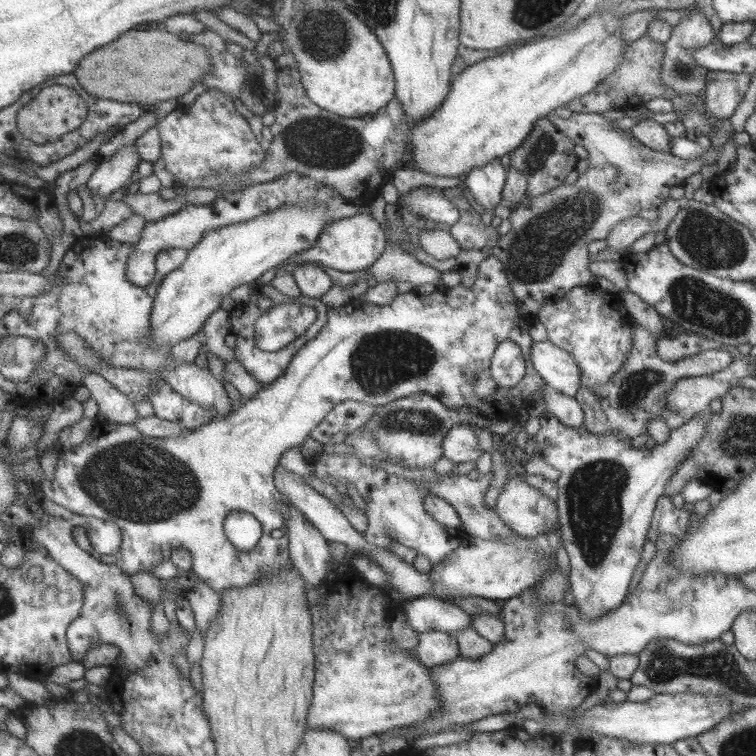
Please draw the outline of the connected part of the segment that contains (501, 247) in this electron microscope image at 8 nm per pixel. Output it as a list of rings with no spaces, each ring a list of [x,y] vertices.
[[[548,112],[545,116],[557,128],[570,138],[574,145],[582,145],[589,153],[588,162],[590,170],[592,166],[596,166],[596,172],[602,170],[606,164],[610,164],[620,170],[620,177],[614,184],[598,184],[594,182],[596,176],[588,170],[586,174],[582,174],[573,184],[562,182],[557,188],[551,192],[532,197],[528,204],[517,206],[512,210],[509,220],[511,221],[511,230],[500,235],[497,243],[489,249],[483,250],[464,250],[461,249],[460,254],[456,258],[458,262],[457,272],[461,274],[463,280],[462,286],[470,288],[477,280],[480,264],[487,260],[488,257],[494,256],[498,258],[505,267],[507,278],[514,291],[514,299],[518,303],[518,315],[520,318],[534,315],[539,316],[540,307],[547,300],[563,299],[574,287],[595,284],[596,276],[590,271],[589,265],[593,260],[593,256],[588,254],[588,244],[592,240],[604,240],[610,235],[610,231],[622,220],[630,217],[636,217],[641,210],[657,209],[667,199],[667,190],[674,186],[680,186],[690,176],[700,172],[704,165],[714,165],[718,160],[716,148],[721,148],[728,141],[730,135],[734,132],[731,128],[730,120],[718,120],[716,122],[716,144],[711,144],[709,152],[697,160],[685,160],[678,158],[670,153],[664,153],[651,150],[644,144],[641,144],[630,132],[630,130],[617,130],[612,122],[612,115],[603,113],[578,112],[572,113],[571,117],[561,118],[555,112]]]

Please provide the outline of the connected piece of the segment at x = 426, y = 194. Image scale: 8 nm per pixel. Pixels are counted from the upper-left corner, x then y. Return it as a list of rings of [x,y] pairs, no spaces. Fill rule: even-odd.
[[[427,186],[413,188],[407,194],[401,194],[398,206],[418,213],[432,223],[444,222],[444,224],[452,225],[458,214],[455,205],[443,194],[442,190]]]

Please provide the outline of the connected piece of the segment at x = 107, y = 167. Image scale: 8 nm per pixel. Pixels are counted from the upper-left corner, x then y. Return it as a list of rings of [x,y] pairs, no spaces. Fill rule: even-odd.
[[[136,144],[122,148],[110,160],[102,160],[88,182],[89,189],[94,195],[110,197],[131,182],[138,168],[141,168],[142,162]]]

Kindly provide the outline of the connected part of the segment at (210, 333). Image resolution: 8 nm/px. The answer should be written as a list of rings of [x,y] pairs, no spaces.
[[[220,308],[208,320],[207,326],[204,327],[204,334],[206,334],[206,345],[208,350],[216,354],[224,361],[236,360],[238,353],[236,349],[231,348],[226,344],[226,336],[232,333],[232,311],[223,310]]]

